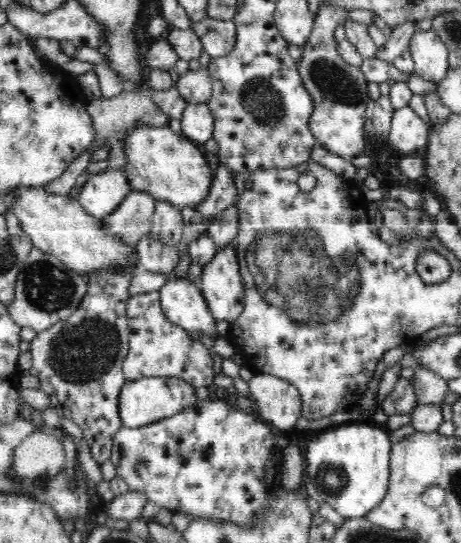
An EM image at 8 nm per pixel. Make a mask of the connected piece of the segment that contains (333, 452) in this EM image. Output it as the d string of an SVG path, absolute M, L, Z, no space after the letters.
M364 421L342 423L320 431L316 438L306 444L304 455L306 457L306 475L310 483L318 490L318 500L324 505L330 505L342 517L361 518L372 512L388 491L389 477L391 473L391 453L389 431L382 427L367 424Z

